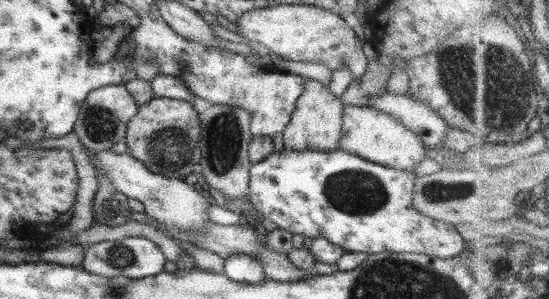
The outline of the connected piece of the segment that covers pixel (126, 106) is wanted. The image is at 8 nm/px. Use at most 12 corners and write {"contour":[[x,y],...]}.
{"contour":[[124,85],[83,99],[72,132],[83,147],[124,140],[137,107]]}

